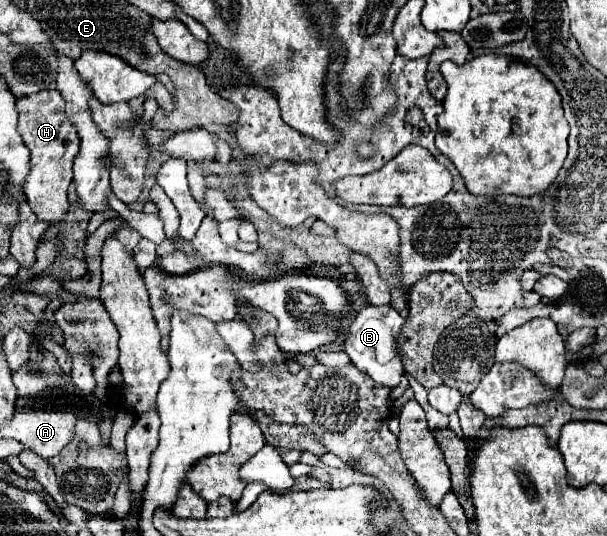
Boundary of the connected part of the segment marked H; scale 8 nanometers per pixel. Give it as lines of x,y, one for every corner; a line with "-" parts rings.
41,90
37,94
17,100
17,112
19,112
17,130
23,138
23,144
31,152
31,160
29,160
31,172
23,188
33,214
47,224
59,224
67,216
67,208
69,208
67,188
73,178
71,166
73,166
73,158
79,152
79,134
65,118
63,110
65,110
65,102
57,94
57,90

